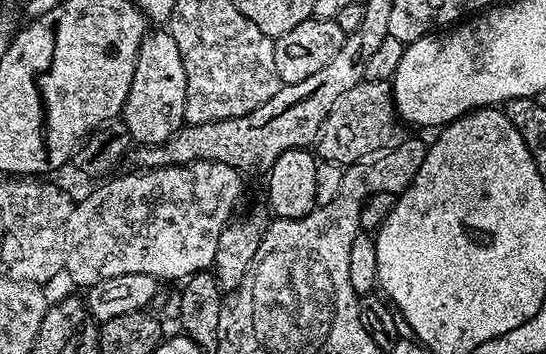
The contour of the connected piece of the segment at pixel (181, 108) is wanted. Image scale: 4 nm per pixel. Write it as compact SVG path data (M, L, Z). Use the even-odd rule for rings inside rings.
M149 29L144 35L136 57L134 80L130 80L130 92L122 111L122 121L130 132L133 143L157 146L185 125L186 68L178 52L178 44L167 29Z

